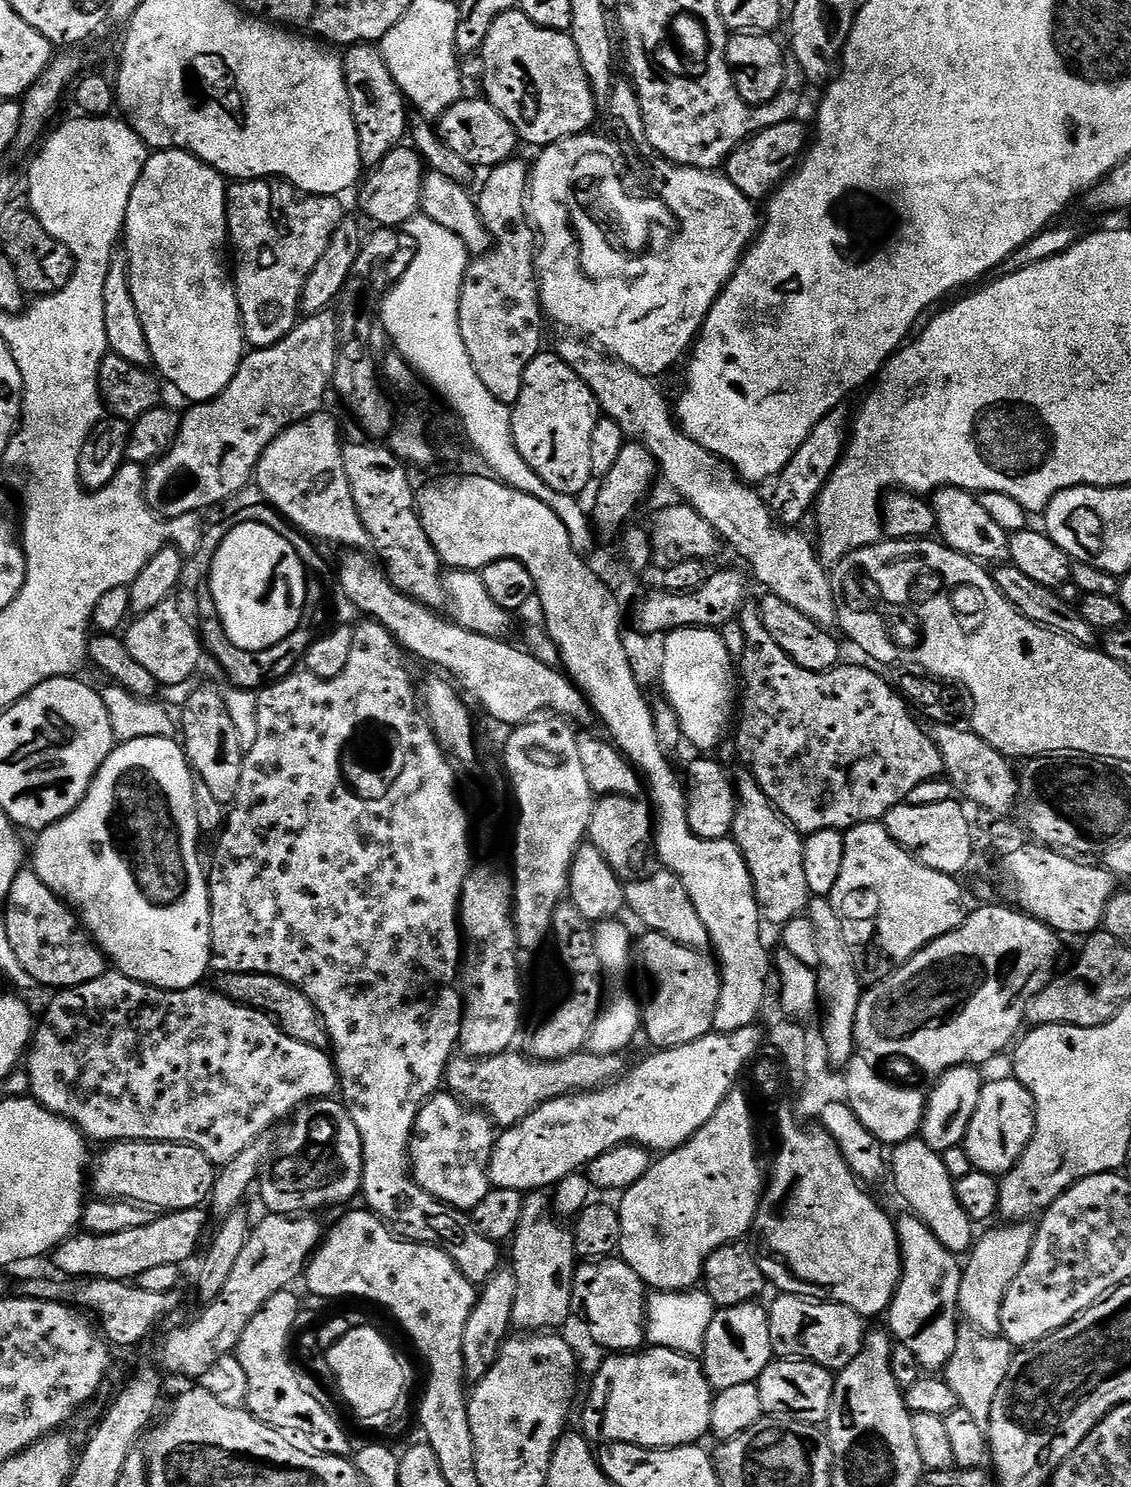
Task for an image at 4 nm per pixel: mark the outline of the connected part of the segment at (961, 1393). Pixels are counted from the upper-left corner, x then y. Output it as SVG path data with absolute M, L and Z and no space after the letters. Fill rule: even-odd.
M964 1326L956 1333L956 1345L950 1362L942 1370L942 1379L954 1390L956 1403L972 1415L978 1426L987 1429L990 1422L990 1406L998 1394L1014 1355L1012 1343L1003 1336L988 1336L977 1328Z

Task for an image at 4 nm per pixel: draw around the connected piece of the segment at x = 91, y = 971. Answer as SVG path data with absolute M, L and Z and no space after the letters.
M25 870L14 878L14 886L6 893L8 909L4 912L2 927L18 954L18 962L34 978L37 985L63 990L94 982L94 978L104 975L106 957L91 932L84 927L79 915L65 901L38 878L38 874Z

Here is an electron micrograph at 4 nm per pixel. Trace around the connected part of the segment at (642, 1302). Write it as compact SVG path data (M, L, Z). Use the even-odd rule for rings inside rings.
M592 1258L581 1263L572 1279L573 1301L584 1311L592 1340L609 1353L634 1352L646 1344L649 1289L622 1258Z

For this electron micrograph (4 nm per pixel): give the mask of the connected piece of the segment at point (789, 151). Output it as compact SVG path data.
M799 119L787 120L778 126L762 130L757 136L743 140L724 161L723 175L727 176L730 182L734 182L734 186L738 186L744 196L750 197L754 202L763 201L795 172L802 159L806 148L806 132L804 136L804 128L800 123Z

